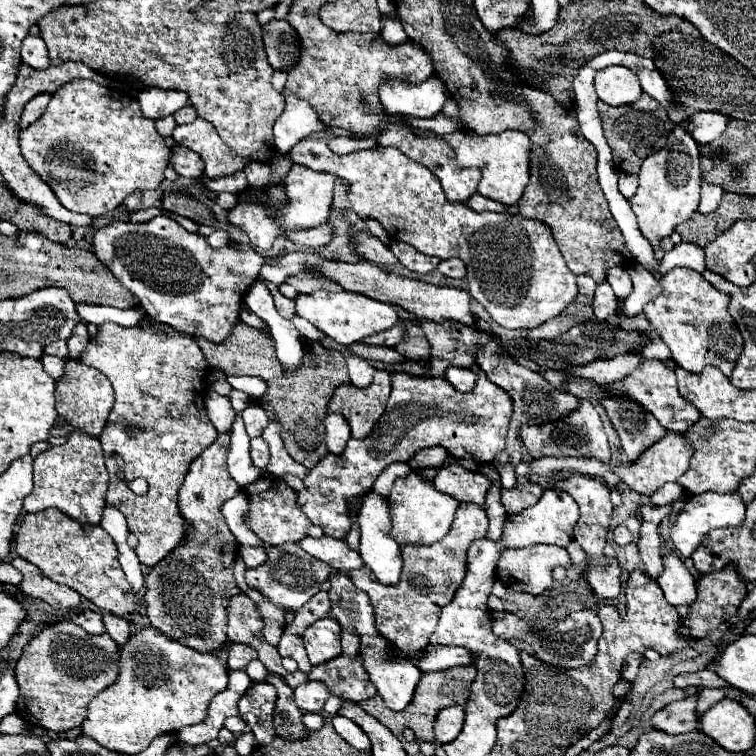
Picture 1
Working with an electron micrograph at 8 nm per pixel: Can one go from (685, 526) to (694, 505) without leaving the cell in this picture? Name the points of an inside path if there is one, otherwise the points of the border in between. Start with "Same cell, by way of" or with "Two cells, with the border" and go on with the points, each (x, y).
Same cell, by way of (688, 523)

